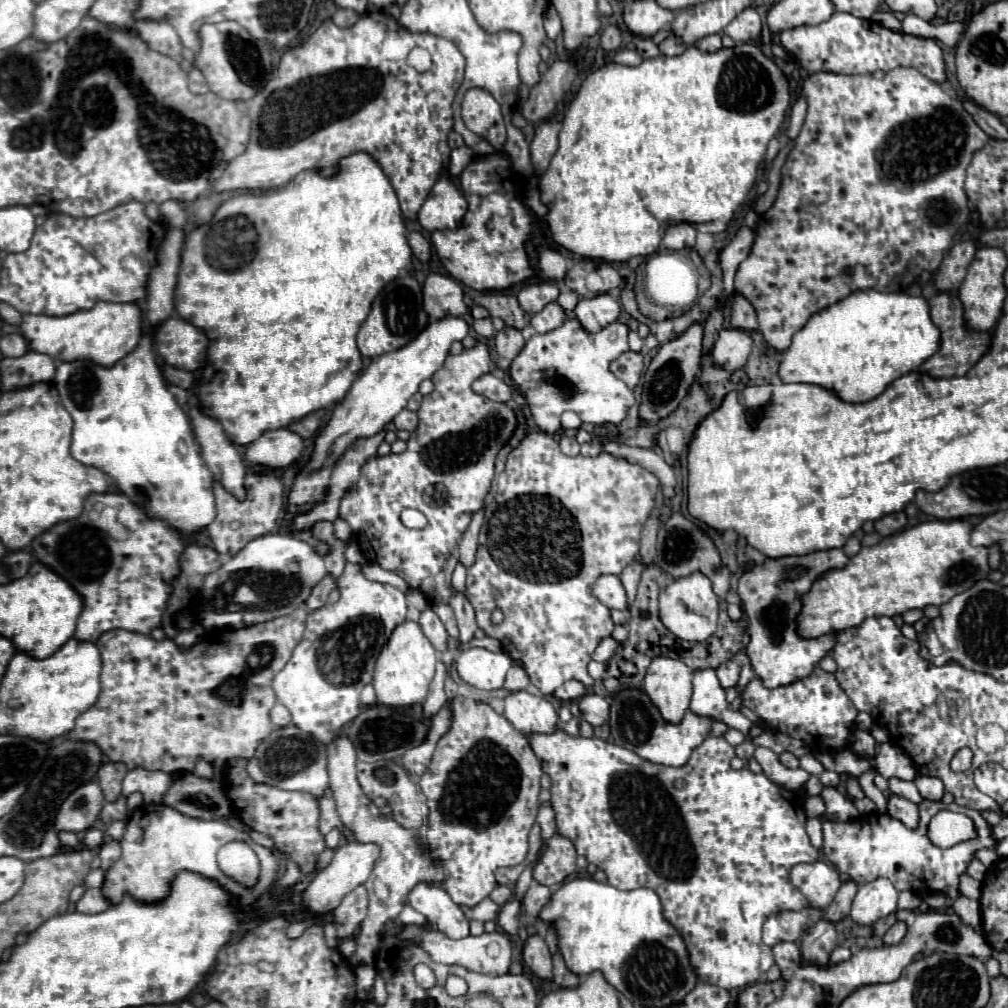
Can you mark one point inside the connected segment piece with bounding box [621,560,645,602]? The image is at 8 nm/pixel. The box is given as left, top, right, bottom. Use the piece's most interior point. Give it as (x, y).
(631, 575)

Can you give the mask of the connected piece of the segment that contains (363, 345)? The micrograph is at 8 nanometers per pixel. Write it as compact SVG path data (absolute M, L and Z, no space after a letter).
M399 276L391 280L375 298L369 318L361 326L357 334L359 352L367 358L377 358L385 352L393 352L405 344L409 344L419 332L429 324L429 316L423 310L423 292L421 284L413 276Z

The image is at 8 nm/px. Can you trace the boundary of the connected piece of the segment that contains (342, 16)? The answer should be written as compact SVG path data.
M339 8L335 14L333 14L333 22L341 28L347 28L347 26L353 26L353 22L357 22L359 14L355 10L345 10L345 8Z

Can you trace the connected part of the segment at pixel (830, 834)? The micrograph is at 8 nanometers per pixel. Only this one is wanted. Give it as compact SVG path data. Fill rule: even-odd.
M921 800L919 802L919 826L917 830L909 830L905 824L897 822L895 818L889 818L889 814L865 814L865 818L857 818L853 822L829 822L823 820L823 854L827 860L843 874L847 874L853 882L865 884L877 878L889 878L897 890L913 890L913 892L943 892L951 900L959 898L959 878L967 872L967 866L975 858L975 852L981 848L995 848L997 840L993 838L993 826L981 816L977 810L969 810L963 806L945 804L945 802L933 802L933 800ZM939 810L953 810L967 814L979 832L975 840L961 842L951 848L937 848L933 846L925 832L929 820Z

